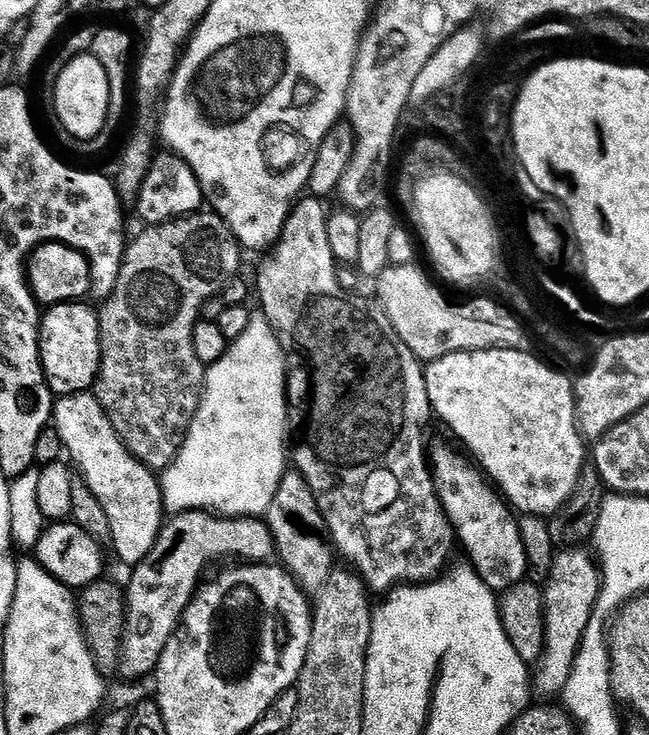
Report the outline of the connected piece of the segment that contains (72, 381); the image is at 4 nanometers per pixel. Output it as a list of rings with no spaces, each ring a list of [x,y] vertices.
[[[84,302],[53,304],[41,315],[40,327],[40,365],[44,367],[44,379],[57,397],[75,396],[88,380],[88,363],[95,361],[100,355],[101,317],[87,308]]]

